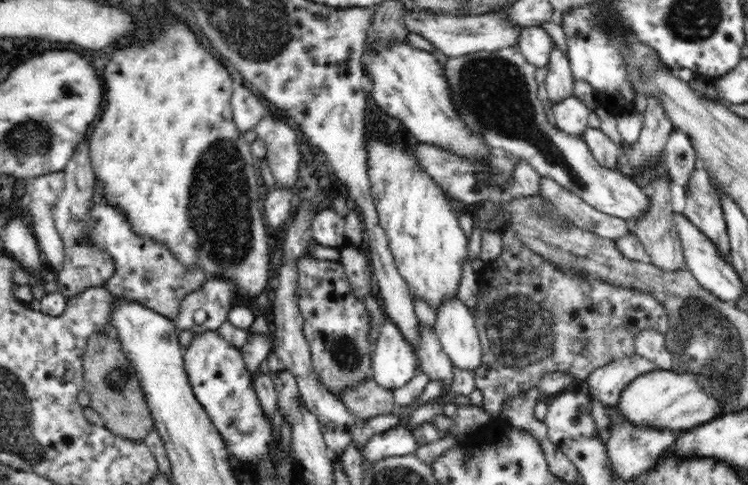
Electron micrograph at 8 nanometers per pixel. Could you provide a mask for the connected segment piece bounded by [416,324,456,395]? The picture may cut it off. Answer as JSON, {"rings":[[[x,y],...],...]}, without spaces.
{"rings":[[[419,325],[418,337],[418,359],[420,369],[428,375],[429,380],[443,380],[446,386],[446,393],[450,394],[448,388],[454,380],[454,371],[456,370],[446,353],[441,347],[441,342],[436,337],[435,328],[427,328]]]}

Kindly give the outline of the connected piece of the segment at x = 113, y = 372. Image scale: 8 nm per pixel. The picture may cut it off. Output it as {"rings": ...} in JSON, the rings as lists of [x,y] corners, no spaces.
{"rings":[[[102,332],[91,335],[83,355],[83,370],[83,388],[89,394],[88,406],[99,412],[103,427],[118,437],[134,442],[144,441],[155,430],[139,378],[118,339],[108,338]]]}

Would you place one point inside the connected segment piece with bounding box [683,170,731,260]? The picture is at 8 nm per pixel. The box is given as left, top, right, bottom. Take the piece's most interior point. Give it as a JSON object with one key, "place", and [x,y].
{"place":[702,207]}

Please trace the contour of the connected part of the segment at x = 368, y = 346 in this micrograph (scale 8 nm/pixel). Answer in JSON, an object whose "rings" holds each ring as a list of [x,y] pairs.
{"rings":[[[310,255],[296,260],[298,267],[298,307],[312,354],[312,367],[320,382],[336,396],[360,381],[372,378],[372,343],[368,341],[371,318],[356,294],[340,261],[318,260]]]}

